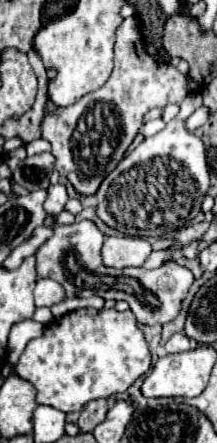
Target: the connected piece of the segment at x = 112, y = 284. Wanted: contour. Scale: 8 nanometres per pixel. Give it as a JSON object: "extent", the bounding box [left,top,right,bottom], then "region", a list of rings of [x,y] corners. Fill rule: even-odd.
{"extent":[37,221,193,325],"region":[[[79,221],[71,225],[55,227],[51,239],[47,239],[37,251],[37,275],[47,275],[59,281],[69,297],[91,297],[101,295],[103,299],[123,299],[131,305],[133,315],[143,325],[163,325],[173,321],[175,315],[181,311],[181,301],[187,295],[187,289],[193,283],[193,273],[177,265],[173,259],[165,261],[157,269],[109,269],[101,261],[101,245],[105,235],[97,229],[93,221]]]}

